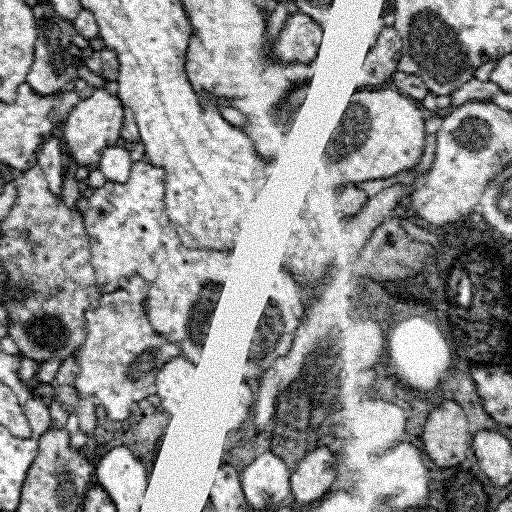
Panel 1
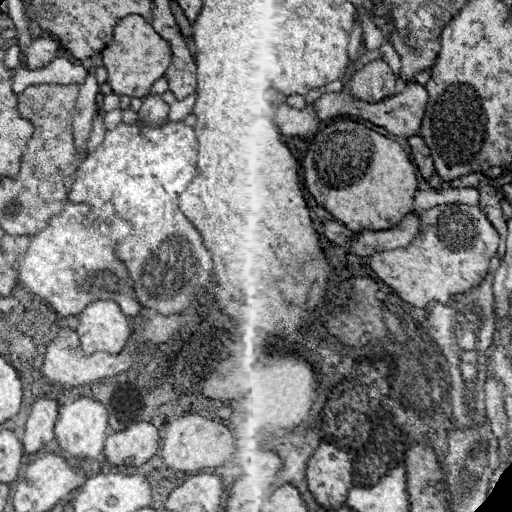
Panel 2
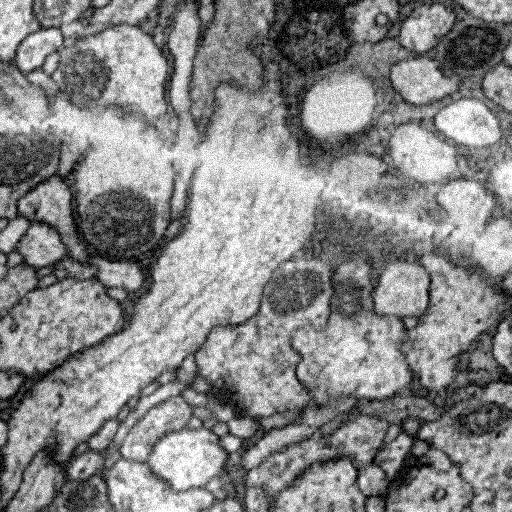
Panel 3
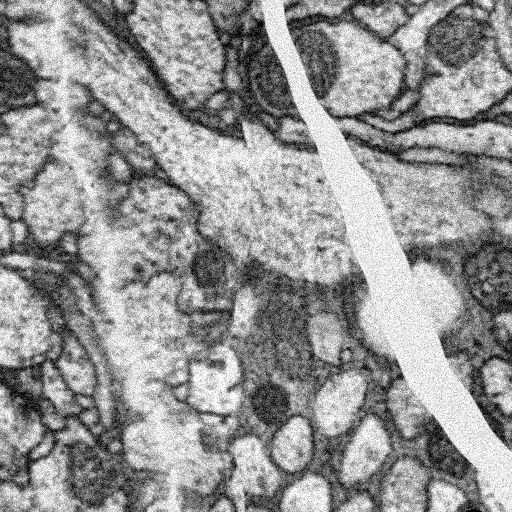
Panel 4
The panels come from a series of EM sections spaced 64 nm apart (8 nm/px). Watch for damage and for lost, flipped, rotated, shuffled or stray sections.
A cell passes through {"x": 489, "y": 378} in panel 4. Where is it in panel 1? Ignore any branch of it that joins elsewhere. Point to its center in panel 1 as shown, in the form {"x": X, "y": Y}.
{"x": 494, "y": 456}

